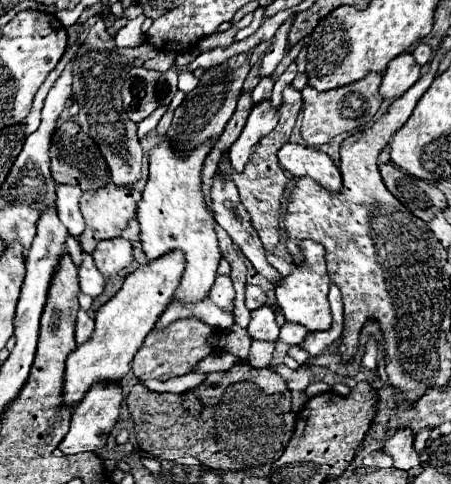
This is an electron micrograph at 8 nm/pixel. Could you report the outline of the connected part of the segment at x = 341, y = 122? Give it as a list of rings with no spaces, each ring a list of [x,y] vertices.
[[[369,73],[359,83],[339,87],[333,91],[325,91],[325,93],[315,91],[313,87],[305,87],[301,91],[303,103],[305,103],[301,135],[303,135],[305,143],[309,147],[319,147],[323,143],[329,143],[333,137],[345,133],[345,131],[353,131],[353,129],[365,125],[365,119],[369,119],[369,123],[371,123],[375,113],[379,111],[379,107],[383,103],[383,97],[379,95],[379,87],[381,87],[381,75],[379,73]]]

